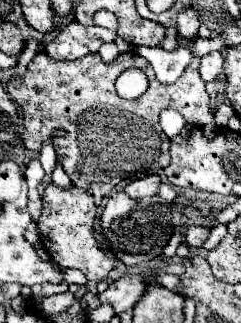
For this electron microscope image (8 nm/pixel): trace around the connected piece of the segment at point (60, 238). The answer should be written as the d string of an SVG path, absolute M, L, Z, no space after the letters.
M54 183L46 185L44 193L42 193L42 217L38 223L40 229L40 243L44 245L44 249L50 253L50 259L60 265L62 269L80 269L84 271L84 275L88 277L88 281L98 283L108 279L110 271L114 269L114 259L110 255L106 255L100 245L98 239L94 235L94 221L96 221L96 205L92 195L88 195L82 189L60 189Z

